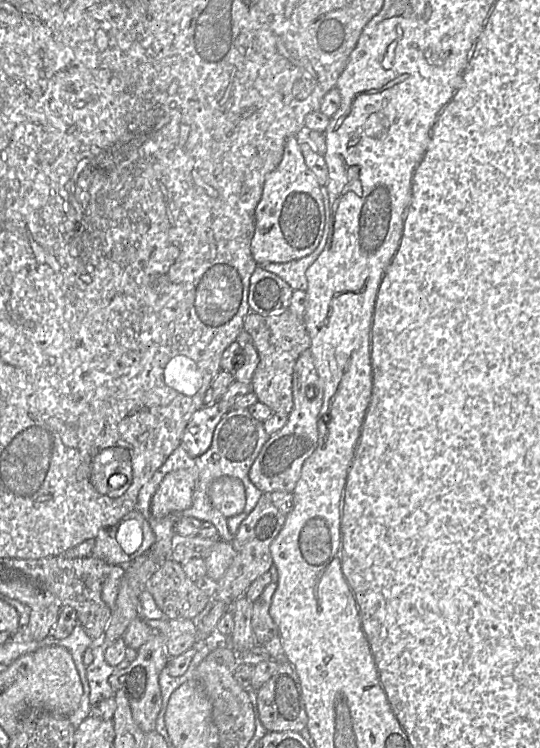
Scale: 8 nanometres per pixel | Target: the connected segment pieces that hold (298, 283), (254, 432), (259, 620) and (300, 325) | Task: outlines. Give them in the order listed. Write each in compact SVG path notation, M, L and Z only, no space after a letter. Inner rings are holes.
M323 231L322 239L317 248L311 254L286 263L269 262L260 264L265 270L276 274L290 285L293 290L307 290L306 271L308 267L319 257L326 246L327 235Z
M247 408L230 409L215 428L211 446L203 455L192 457L182 445L179 445L169 455L163 465L156 470L152 478L140 489L135 509L148 520L151 516L150 507L152 498L166 474L181 469L195 470L198 481L193 492L192 505L183 511L171 513L176 515L177 519L194 517L202 522L211 522L218 531L217 539L231 542L233 535L228 528L227 518L212 506L208 495L209 486L213 481L223 476L240 479L244 484L246 492L246 504L243 512L249 514L263 494L250 480L249 471L268 439L269 435L265 431L263 423L255 419Z
M270 582L262 594L252 603L251 626L256 643L263 645L278 634L278 627L270 616L272 597L277 589L276 582Z
M287 310L281 314L263 316L250 311L244 319L244 333L254 344L259 363L254 372L251 389L258 401L275 414L289 414L293 409L292 381L294 366L299 356L310 349L311 339L302 317Z

